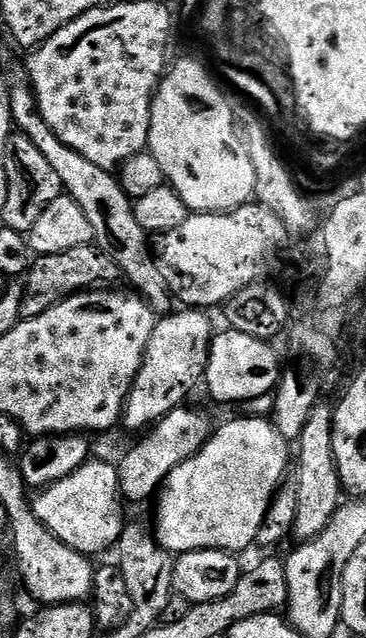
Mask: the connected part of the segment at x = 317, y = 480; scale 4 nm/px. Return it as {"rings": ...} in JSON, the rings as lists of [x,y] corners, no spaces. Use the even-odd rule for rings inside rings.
{"rings":[[[320,405],[313,409],[309,421],[305,421],[305,429],[301,429],[297,446],[299,480],[294,480],[293,483],[297,497],[297,521],[293,535],[296,540],[306,541],[316,539],[325,529],[325,525],[329,525],[345,495],[337,461],[333,457],[333,411],[330,406],[327,408],[326,405]]]}

